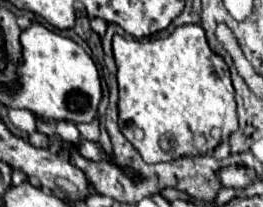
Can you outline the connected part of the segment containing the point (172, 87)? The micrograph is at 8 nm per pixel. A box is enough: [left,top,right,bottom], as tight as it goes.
[113,24,237,164]

